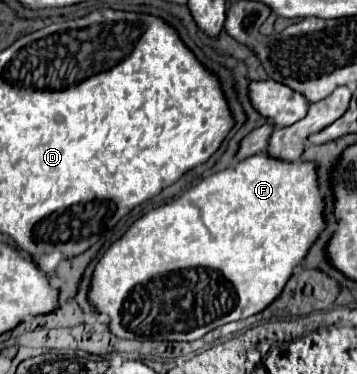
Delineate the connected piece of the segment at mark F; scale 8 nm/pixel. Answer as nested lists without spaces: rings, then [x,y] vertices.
[[[256,154],[250,156],[246,160],[240,160],[238,164],[216,172],[208,178],[204,178],[202,182],[198,182],[196,186],[188,188],[180,198],[172,200],[170,204],[158,206],[154,210],[150,210],[148,214],[144,214],[142,218],[138,218],[128,232],[116,240],[100,258],[100,262],[96,264],[94,276],[92,276],[92,288],[88,298],[92,300],[92,304],[96,306],[98,312],[104,312],[110,316],[110,330],[112,334],[116,334],[118,338],[128,338],[128,340],[170,340],[170,342],[192,342],[202,338],[206,332],[234,322],[234,320],[242,320],[248,316],[254,316],[258,312],[262,312],[264,308],[268,308],[284,290],[284,286],[288,284],[288,280],[294,274],[294,268],[300,266],[306,256],[308,250],[312,248],[312,244],[320,238],[320,234],[326,230],[328,222],[324,218],[324,210],[326,210],[326,202],[324,196],[320,194],[320,184],[318,184],[318,162],[314,160],[300,160],[300,162],[286,162],[286,160],[278,160],[270,154]]]

